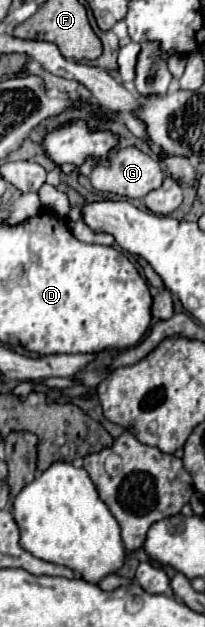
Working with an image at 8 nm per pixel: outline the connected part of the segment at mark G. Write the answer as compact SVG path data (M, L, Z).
M126 147L112 155L110 167L96 165L90 175L90 183L98 191L138 199L164 183L164 169L138 147Z

